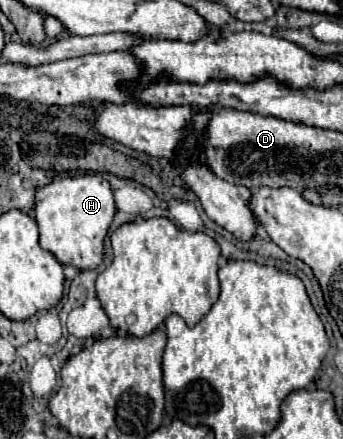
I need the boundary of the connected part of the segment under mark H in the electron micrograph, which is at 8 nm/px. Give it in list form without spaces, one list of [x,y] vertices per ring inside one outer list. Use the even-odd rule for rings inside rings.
[[[80,174],[50,182],[38,188],[34,212],[40,228],[40,246],[50,250],[58,262],[80,270],[94,270],[102,264],[104,238],[116,214],[114,194],[106,178],[100,174]]]

